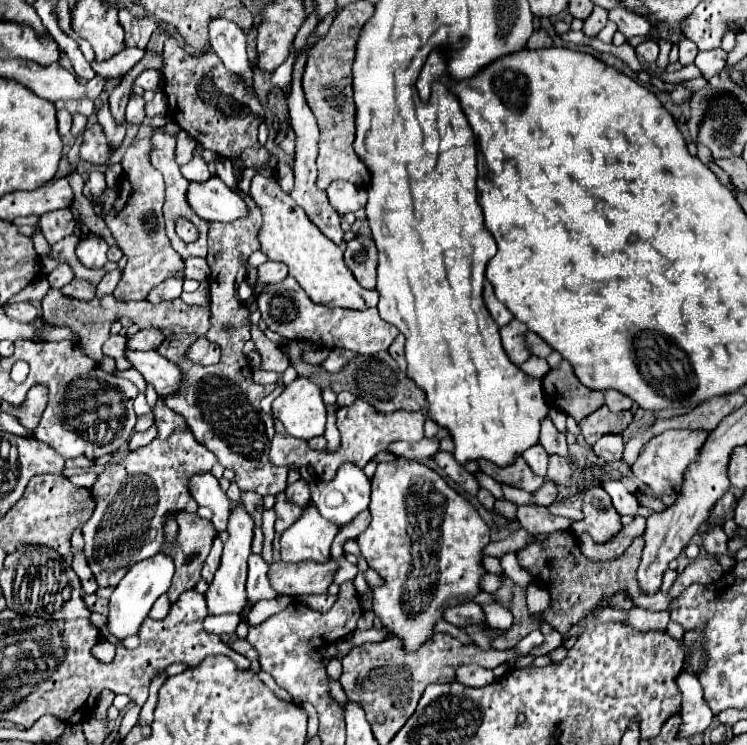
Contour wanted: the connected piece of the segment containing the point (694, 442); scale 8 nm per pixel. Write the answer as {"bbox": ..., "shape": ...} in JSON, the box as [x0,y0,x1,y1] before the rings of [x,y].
{"bbox":[631,430,709,496],"shape":[[[665,430],[663,434],[651,438],[645,444],[631,470],[641,482],[645,482],[653,490],[655,496],[677,494],[683,486],[683,476],[687,466],[697,460],[697,454],[701,452],[701,446],[705,444],[707,436],[709,432],[705,430]]]}

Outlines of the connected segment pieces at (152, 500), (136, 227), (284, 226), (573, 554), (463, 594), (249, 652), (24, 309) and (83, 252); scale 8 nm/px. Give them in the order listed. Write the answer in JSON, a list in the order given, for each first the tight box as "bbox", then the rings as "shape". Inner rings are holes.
[{"bbox":[83,398,217,588],"shape":[[[161,398],[153,414],[159,428],[155,440],[129,452],[125,460],[105,466],[91,488],[97,508],[83,526],[83,540],[89,568],[101,588],[115,588],[133,564],[159,552],[167,512],[197,512],[199,506],[189,494],[187,480],[195,472],[211,470],[217,462],[217,458],[189,434],[185,420],[169,410]]]},{"bbox":[103,138,185,300],"shape":[[[149,138],[139,140],[127,150],[121,162],[123,178],[119,184],[119,196],[113,208],[103,214],[107,228],[111,230],[117,246],[127,258],[123,276],[113,292],[117,300],[145,300],[155,286],[159,286],[167,278],[183,278],[185,270],[183,258],[171,248],[169,238],[165,234],[161,212],[165,202],[165,184],[161,172],[157,172],[149,162],[149,150],[151,150]],[[147,218],[155,218],[155,222],[147,224]]]},{"bbox":[249,174,379,310],"shape":[[[255,174],[251,180],[249,194],[263,214],[263,226],[257,234],[261,252],[269,260],[285,262],[289,266],[289,276],[293,276],[301,284],[301,288],[313,302],[353,310],[365,310],[377,306],[379,302],[377,290],[365,290],[353,278],[351,270],[343,262],[341,248],[321,234],[321,230],[307,218],[307,214],[295,200],[279,188],[275,178],[261,178],[261,174]]]},{"bbox":[517,530,669,634],"shape":[[[559,530],[553,534],[539,534],[535,542],[517,552],[517,558],[519,564],[527,568],[537,582],[541,578],[541,582],[547,584],[551,592],[551,608],[543,614],[543,618],[559,634],[565,634],[573,624],[577,624],[581,618],[593,612],[601,600],[611,598],[617,592],[625,592],[631,598],[631,602],[639,608],[665,610],[669,606],[669,598],[663,598],[661,592],[657,592],[655,598],[647,598],[645,594],[641,594],[641,590],[637,590],[635,572],[641,560],[641,550],[643,550],[643,538],[635,538],[623,556],[609,562],[593,562],[581,554],[569,530]]]},{"bbox":[357,460,491,652],"shape":[[[397,460],[397,462],[385,462],[385,464],[377,466],[375,476],[371,478],[371,504],[369,504],[369,512],[371,512],[371,524],[367,526],[365,532],[359,534],[357,544],[361,548],[361,554],[367,560],[367,566],[373,568],[383,578],[381,586],[373,586],[371,588],[371,594],[373,594],[373,612],[383,622],[383,626],[393,636],[397,636],[403,642],[403,648],[407,652],[415,652],[419,646],[423,646],[435,634],[435,624],[437,624],[437,620],[443,618],[443,612],[447,608],[463,604],[463,602],[471,602],[481,592],[481,588],[479,588],[481,586],[481,578],[487,574],[485,568],[483,568],[483,548],[491,542],[491,538],[489,538],[489,526],[483,522],[483,518],[477,514],[477,510],[473,508],[473,504],[469,500],[465,500],[459,492],[455,492],[435,470],[431,470],[429,466],[425,466],[421,462],[415,462],[415,460],[409,460],[409,462],[407,460]]]},{"bbox":[220,634,259,661],"shape":[[[223,634],[220,636],[221,640],[225,643],[227,643],[232,649],[234,649],[236,652],[242,654],[246,658],[248,658],[250,661],[254,661],[259,659],[259,656],[256,652],[256,650],[247,642],[246,639],[239,639],[238,637],[234,636],[232,639],[229,640],[228,634]]]},{"bbox":[5,302,41,322],"shape":[[[15,302],[15,304],[7,304],[5,306],[5,314],[9,318],[19,320],[19,322],[31,322],[41,312],[33,304],[29,304],[29,302]]]},{"bbox":[77,236,107,270],"shape":[[[85,236],[79,244],[77,244],[77,258],[85,268],[93,268],[93,270],[103,270],[105,262],[107,262],[107,242],[103,238],[95,238],[95,236]]]}]

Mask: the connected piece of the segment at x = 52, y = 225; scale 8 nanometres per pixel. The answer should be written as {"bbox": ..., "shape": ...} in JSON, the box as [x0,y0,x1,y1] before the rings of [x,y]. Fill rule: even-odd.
{"bbox":[39,210,77,244],"shape":[[[51,210],[39,216],[39,228],[49,244],[55,244],[57,240],[73,234],[75,226],[77,220],[71,210]]]}

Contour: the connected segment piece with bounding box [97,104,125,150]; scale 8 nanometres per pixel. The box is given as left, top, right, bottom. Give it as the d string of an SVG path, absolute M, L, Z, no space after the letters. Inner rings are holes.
M105 104L105 106L99 108L97 118L99 118L99 124L103 126L103 132L105 132L105 136L107 136L107 144L109 144L109 148L117 150L117 148L121 146L121 142L123 142L123 136L125 136L125 124L117 128L115 120L111 118L109 104Z

